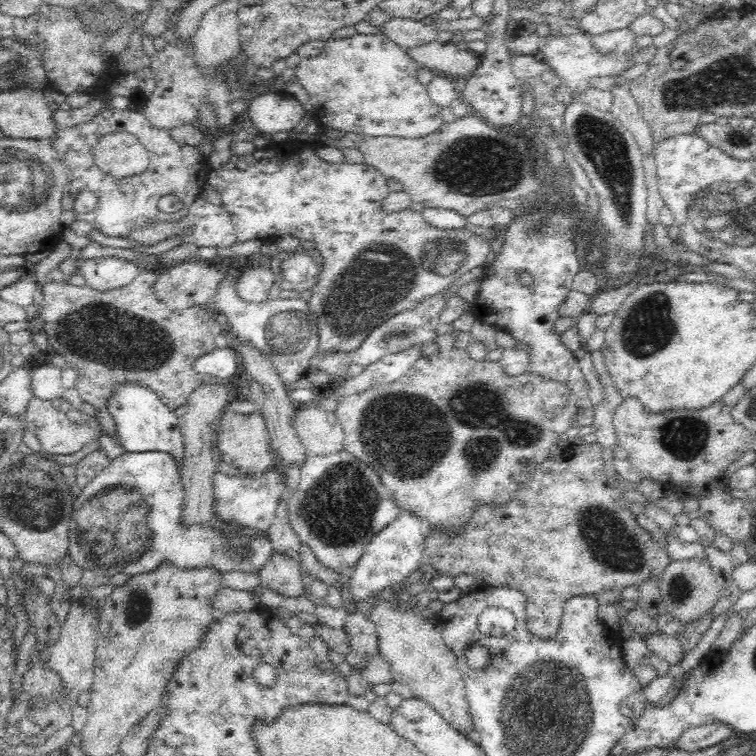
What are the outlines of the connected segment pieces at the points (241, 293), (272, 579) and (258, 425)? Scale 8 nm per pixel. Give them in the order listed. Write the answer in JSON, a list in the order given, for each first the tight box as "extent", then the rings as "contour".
[{"extent":[233,267,275,303],"contour":[[[264,267],[248,268],[240,273],[239,278],[233,280],[237,296],[251,303],[267,300],[270,288],[275,285],[274,274]]]},{"extent":[259,551,305,598],"contour":[[[274,551],[272,558],[259,572],[260,587],[262,590],[274,590],[287,598],[302,596],[305,594],[305,586],[301,573],[299,560]]]},{"extent":[214,408,277,476],"contour":[[[231,408],[224,409],[217,421],[217,438],[214,449],[215,452],[219,452],[219,458],[238,467],[239,474],[248,476],[262,474],[277,463],[275,451],[271,447],[270,433],[267,431],[260,409],[248,414],[234,412]]]}]

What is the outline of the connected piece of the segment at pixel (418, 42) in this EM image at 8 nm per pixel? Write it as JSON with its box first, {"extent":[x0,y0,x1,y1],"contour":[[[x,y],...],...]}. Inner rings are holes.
{"extent":[382,17,438,51],"contour":[[[391,17],[382,26],[384,35],[404,51],[436,41],[438,31],[431,21]]]}

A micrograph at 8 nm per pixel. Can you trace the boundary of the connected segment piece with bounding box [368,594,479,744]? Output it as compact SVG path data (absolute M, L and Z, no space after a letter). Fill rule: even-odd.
M381 594L377 596L371 596L372 600L376 600L376 605L368 617L375 624L379 654L390 664L393 680L408 685L414 696L430 703L456 731L479 744L479 734L474 730L468 712L465 684L457 668L456 656L444 643L436 620L422 617L415 609L402 611L394 607L386 608L381 604Z

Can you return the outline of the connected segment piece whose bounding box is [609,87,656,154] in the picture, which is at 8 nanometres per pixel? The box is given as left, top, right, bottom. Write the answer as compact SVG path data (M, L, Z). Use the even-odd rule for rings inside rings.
M614 87L610 90L613 106L609 111L618 118L630 133L634 135L636 142L641 146L643 154L653 154L656 143L652 139L650 126L640 115L638 106L631 96L628 87Z

